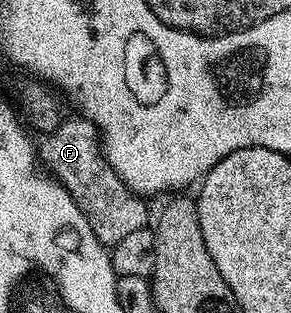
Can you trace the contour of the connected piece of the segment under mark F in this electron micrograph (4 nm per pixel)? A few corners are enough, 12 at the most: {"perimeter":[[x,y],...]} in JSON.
{"perimeter":[[66,117],[42,168],[113,248],[149,207],[105,160],[97,126]]}

